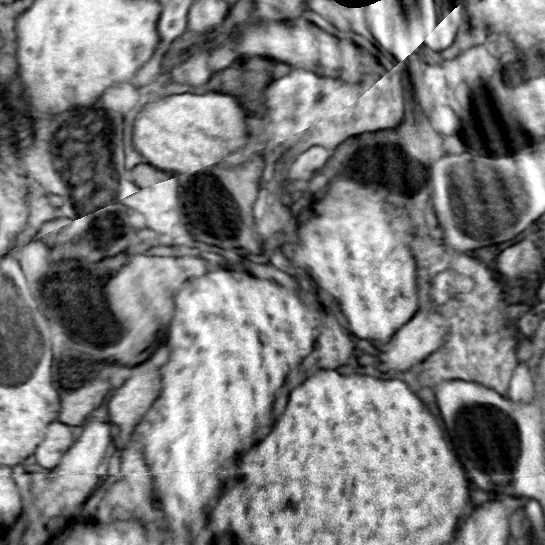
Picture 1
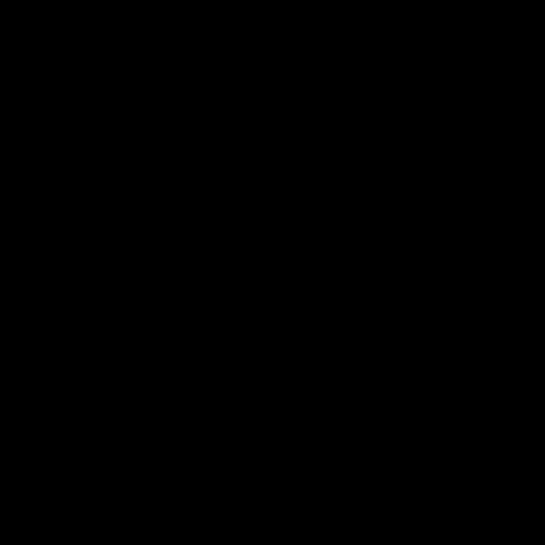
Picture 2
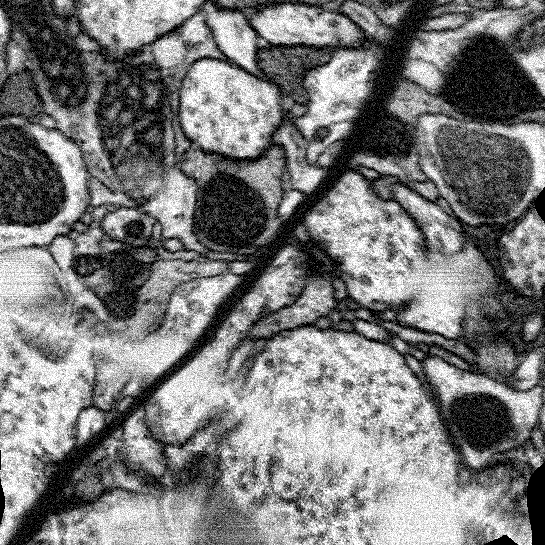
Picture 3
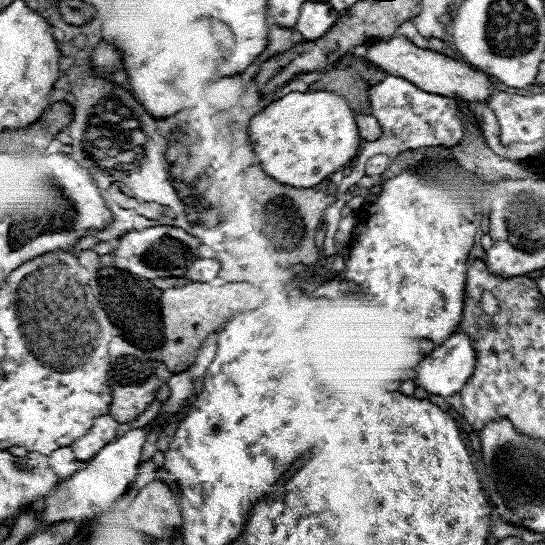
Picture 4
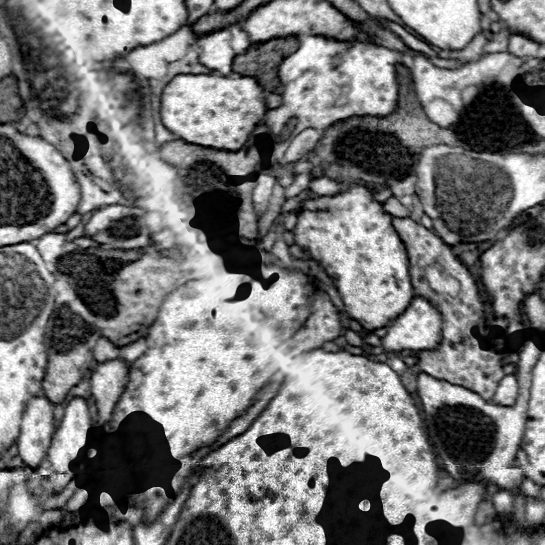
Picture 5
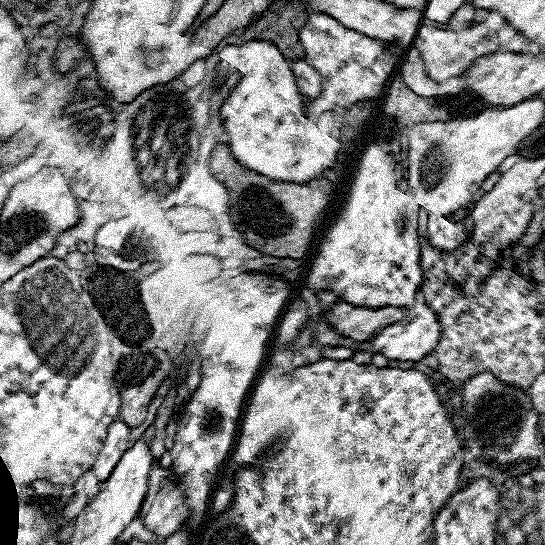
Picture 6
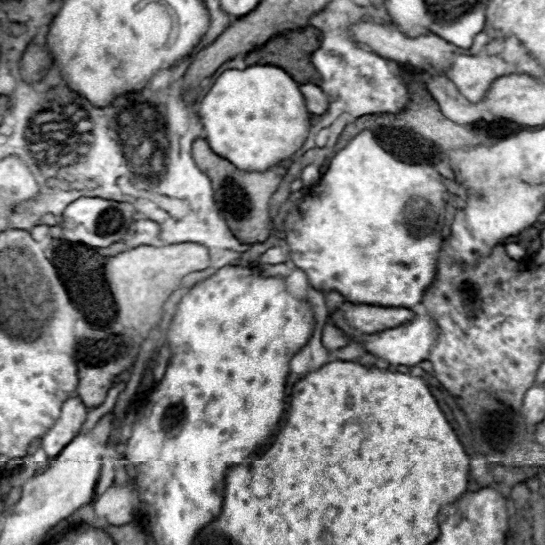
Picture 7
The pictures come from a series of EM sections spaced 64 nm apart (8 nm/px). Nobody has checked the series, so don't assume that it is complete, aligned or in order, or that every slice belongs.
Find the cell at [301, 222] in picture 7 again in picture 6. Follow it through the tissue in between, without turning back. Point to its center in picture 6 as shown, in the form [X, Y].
[366, 232]

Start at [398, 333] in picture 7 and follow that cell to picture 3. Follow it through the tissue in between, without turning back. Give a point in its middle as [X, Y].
[439, 311]

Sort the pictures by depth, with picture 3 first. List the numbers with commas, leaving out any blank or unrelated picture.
3, 5, 1, 4, 6, 7

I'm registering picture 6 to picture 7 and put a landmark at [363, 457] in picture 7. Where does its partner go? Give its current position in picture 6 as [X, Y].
[360, 459]

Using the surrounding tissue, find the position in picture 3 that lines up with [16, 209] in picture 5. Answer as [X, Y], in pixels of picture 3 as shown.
[24, 206]

